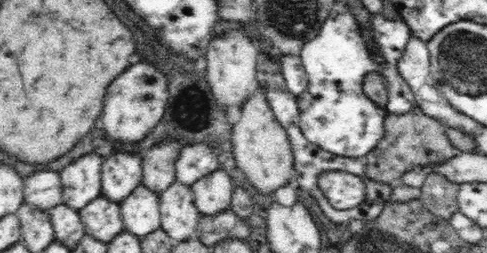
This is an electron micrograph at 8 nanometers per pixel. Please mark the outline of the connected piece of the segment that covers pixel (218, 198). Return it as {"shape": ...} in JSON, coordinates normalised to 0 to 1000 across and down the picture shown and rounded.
{"shape":[[[444,668],[427,696],[392,727],[398,810],[419,850],[437,850],[470,822],[480,759],[480,727],[458,668]]]}

